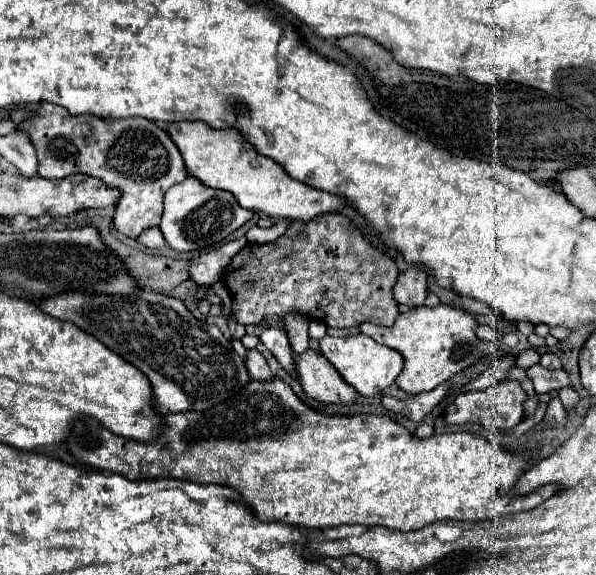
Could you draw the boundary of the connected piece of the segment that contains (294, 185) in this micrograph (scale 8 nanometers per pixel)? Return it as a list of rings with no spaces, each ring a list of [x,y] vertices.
[[[178,121],[170,123],[166,131],[186,159],[184,163],[188,173],[208,187],[230,191],[244,209],[264,213],[272,219],[276,217],[304,223],[322,213],[334,213],[348,205],[348,199],[344,195],[314,189],[290,177],[280,163],[252,149],[254,145],[248,143],[238,129],[212,129],[204,121]]]

